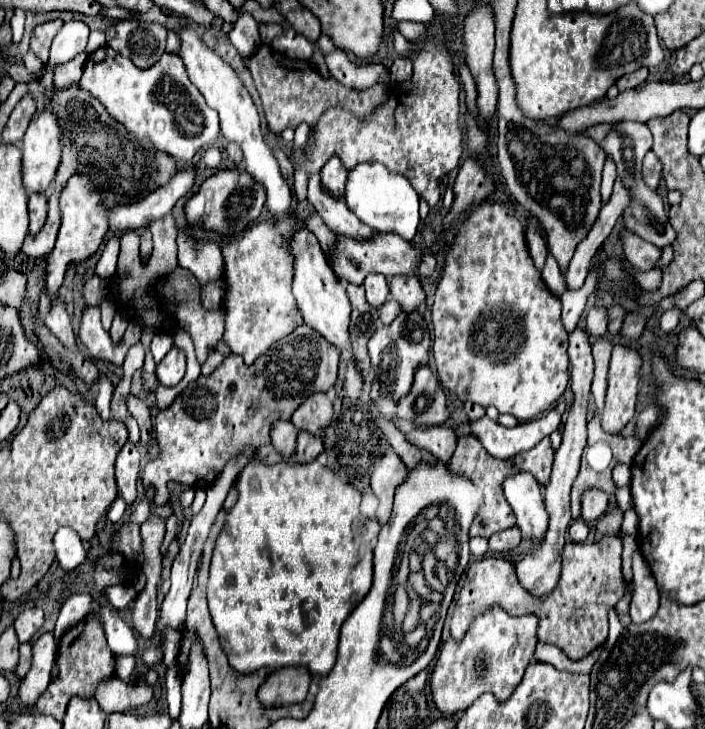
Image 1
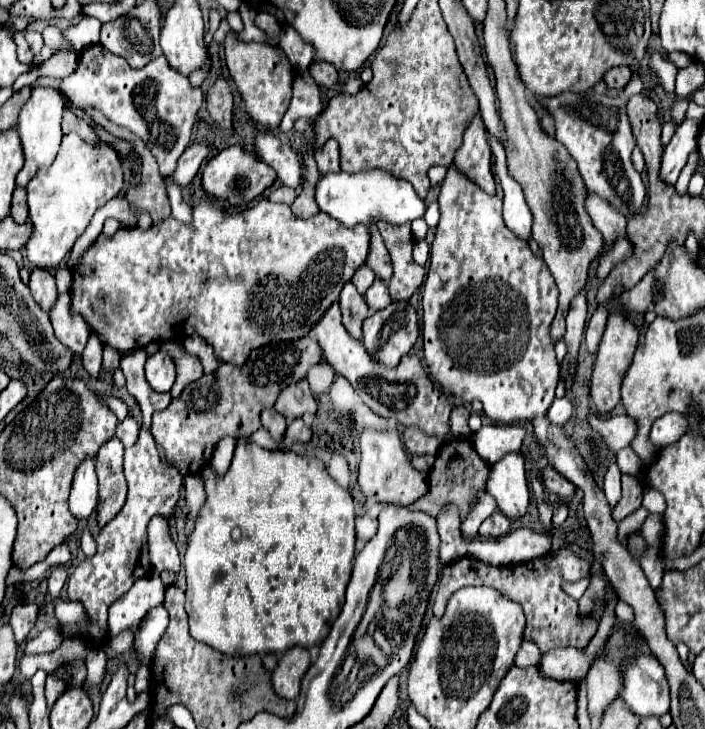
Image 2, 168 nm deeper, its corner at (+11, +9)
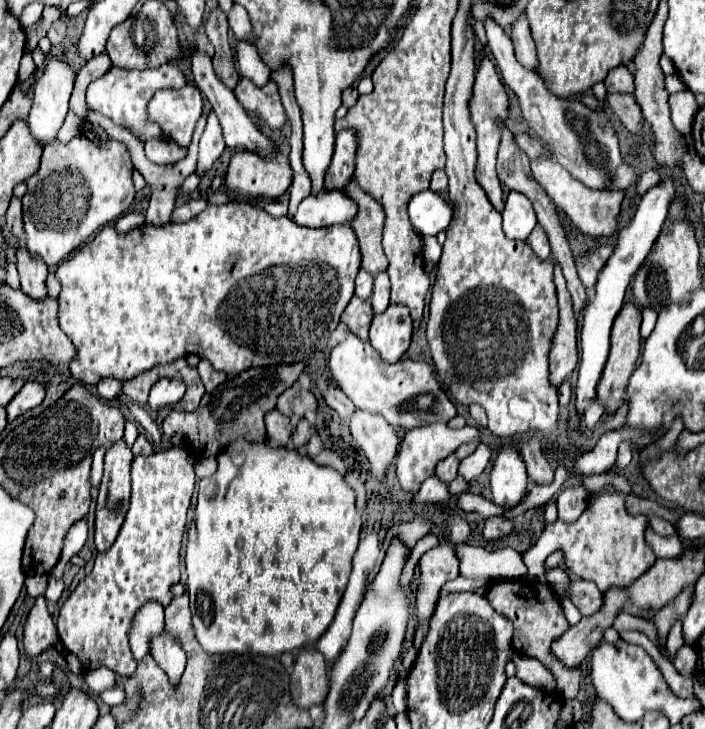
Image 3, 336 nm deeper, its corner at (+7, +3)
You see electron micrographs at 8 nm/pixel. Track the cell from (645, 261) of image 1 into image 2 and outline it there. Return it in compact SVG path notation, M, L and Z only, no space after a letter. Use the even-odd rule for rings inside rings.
M590 194L586 200L586 208L594 226L602 232L606 244L614 244L618 238L626 236L626 218L610 208L610 204L604 204L600 196Z

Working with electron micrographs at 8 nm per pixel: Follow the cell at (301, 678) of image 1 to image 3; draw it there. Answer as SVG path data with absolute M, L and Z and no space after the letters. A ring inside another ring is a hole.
M302 648L292 670L292 700L300 708L322 704L328 694L328 664L316 648Z

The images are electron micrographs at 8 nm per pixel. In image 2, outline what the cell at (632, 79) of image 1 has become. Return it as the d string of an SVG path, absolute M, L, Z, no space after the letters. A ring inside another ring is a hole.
M616 66L616 68L610 68L606 74L604 74L604 82L608 84L608 88L616 88L616 90L622 90L628 80L630 80L632 72L628 66Z

